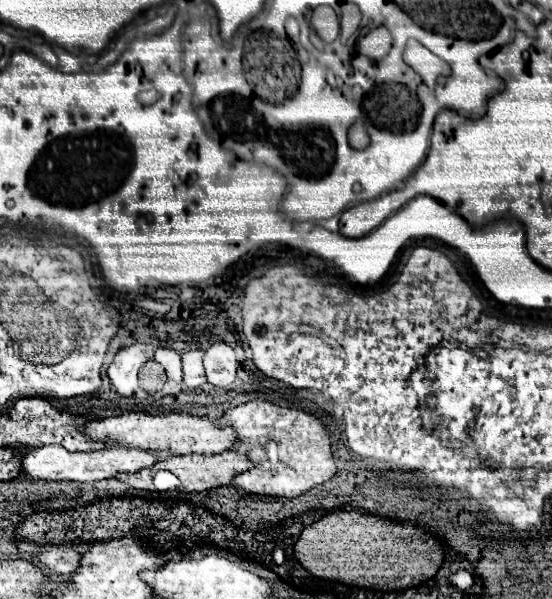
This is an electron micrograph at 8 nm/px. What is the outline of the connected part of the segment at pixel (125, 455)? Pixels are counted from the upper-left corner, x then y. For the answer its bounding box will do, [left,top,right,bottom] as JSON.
[21,446,159,482]

